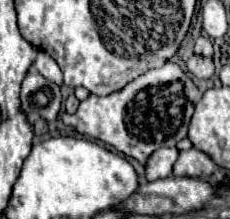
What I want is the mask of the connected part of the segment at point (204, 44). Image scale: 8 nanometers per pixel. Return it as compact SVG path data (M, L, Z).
M198 37L196 45L194 45L194 53L202 55L202 57L212 57L212 43L208 37Z

